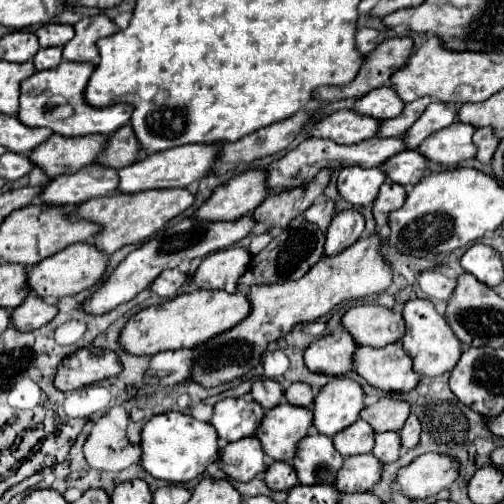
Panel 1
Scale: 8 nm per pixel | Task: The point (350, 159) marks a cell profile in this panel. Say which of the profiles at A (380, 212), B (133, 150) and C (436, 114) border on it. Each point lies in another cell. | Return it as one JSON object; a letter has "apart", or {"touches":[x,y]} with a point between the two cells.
{"A":"apart","B":"apart","C":{"touches":[405,142]}}

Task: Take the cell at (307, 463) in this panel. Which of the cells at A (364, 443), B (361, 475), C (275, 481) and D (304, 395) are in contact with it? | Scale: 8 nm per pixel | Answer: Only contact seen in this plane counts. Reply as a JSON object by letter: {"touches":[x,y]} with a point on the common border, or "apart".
{"A":{"touches":[336,449]},"B":{"touches":[337,471]},"C":{"touches":[295,471]},"D":"apart"}

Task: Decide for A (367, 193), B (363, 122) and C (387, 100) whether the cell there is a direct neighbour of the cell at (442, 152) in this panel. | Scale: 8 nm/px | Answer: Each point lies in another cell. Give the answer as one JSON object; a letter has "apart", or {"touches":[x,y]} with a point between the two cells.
{"A":"apart","B":"apart","C":"apart"}

